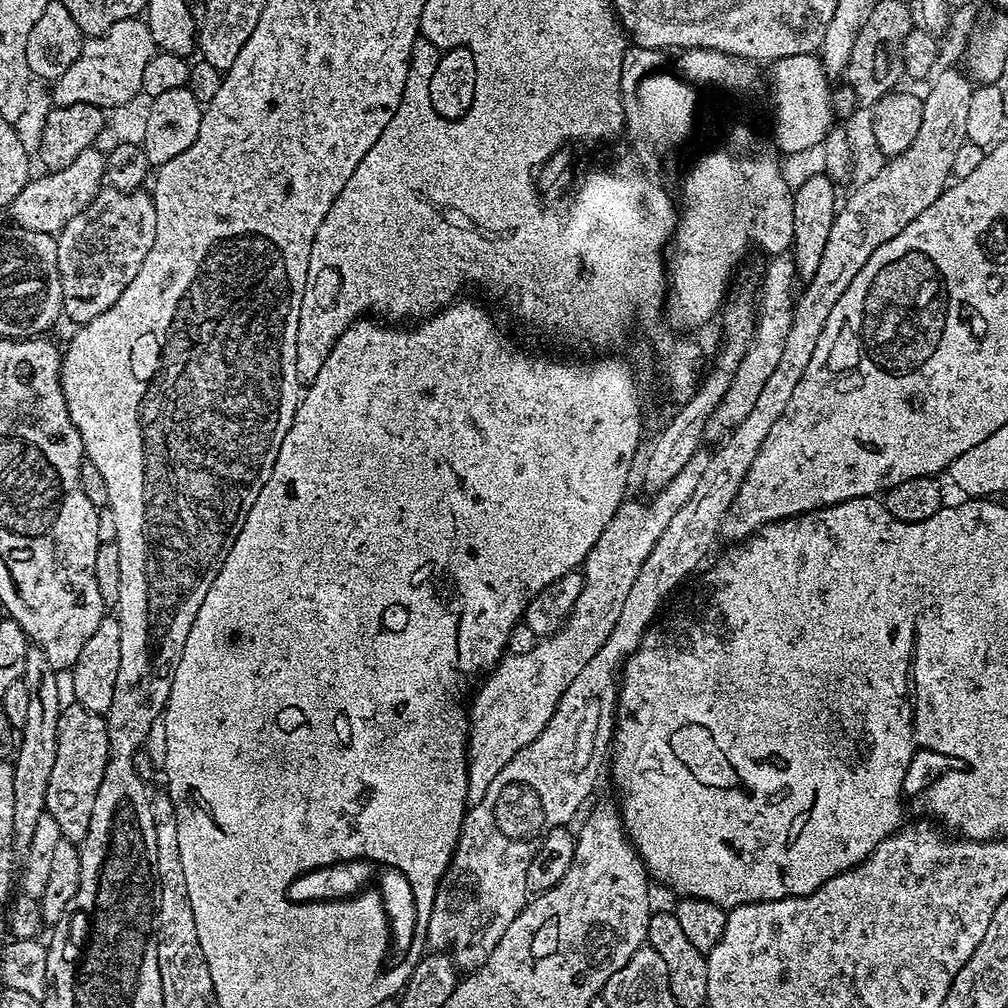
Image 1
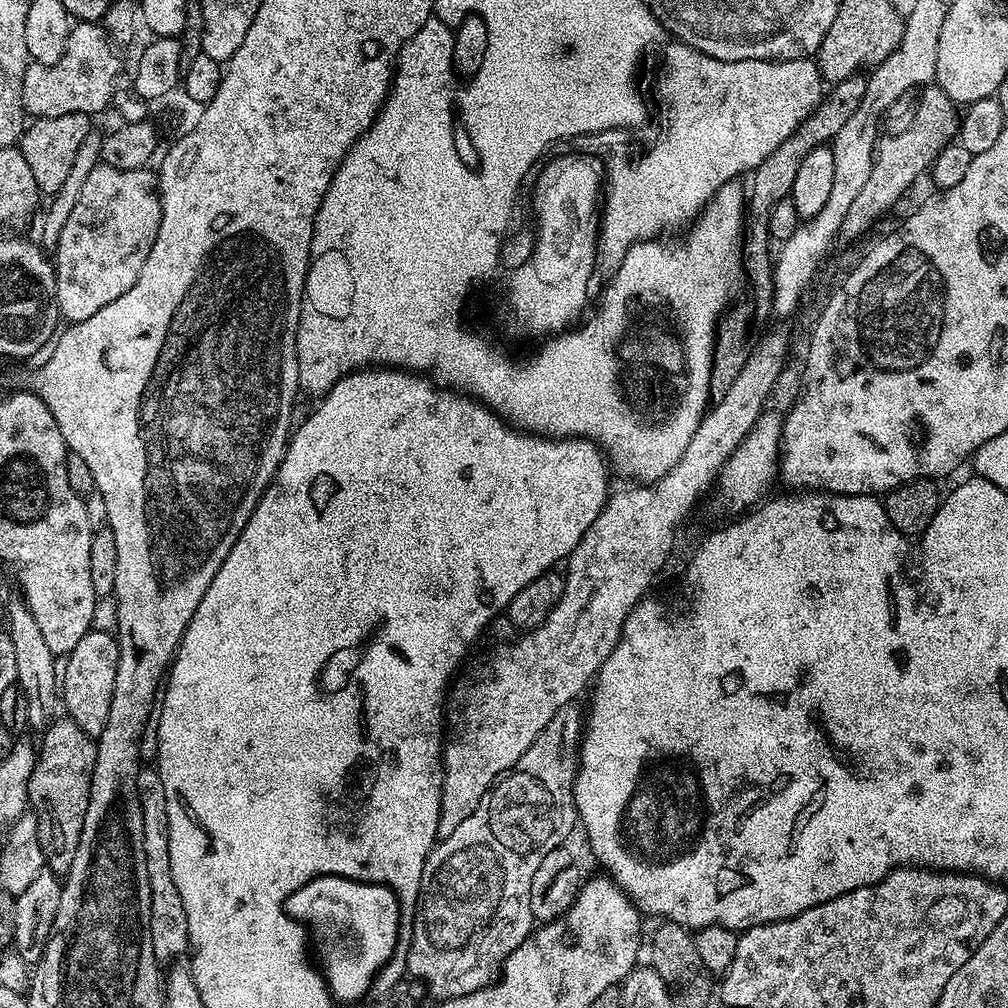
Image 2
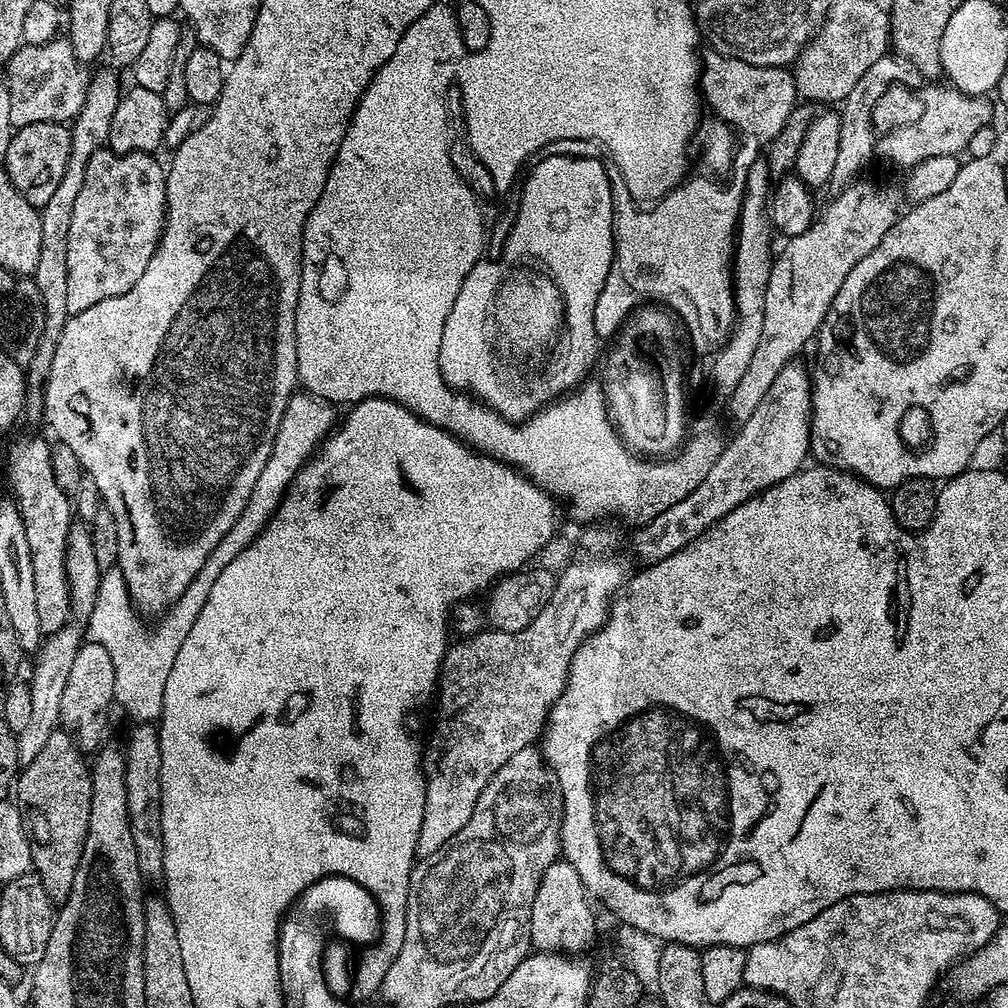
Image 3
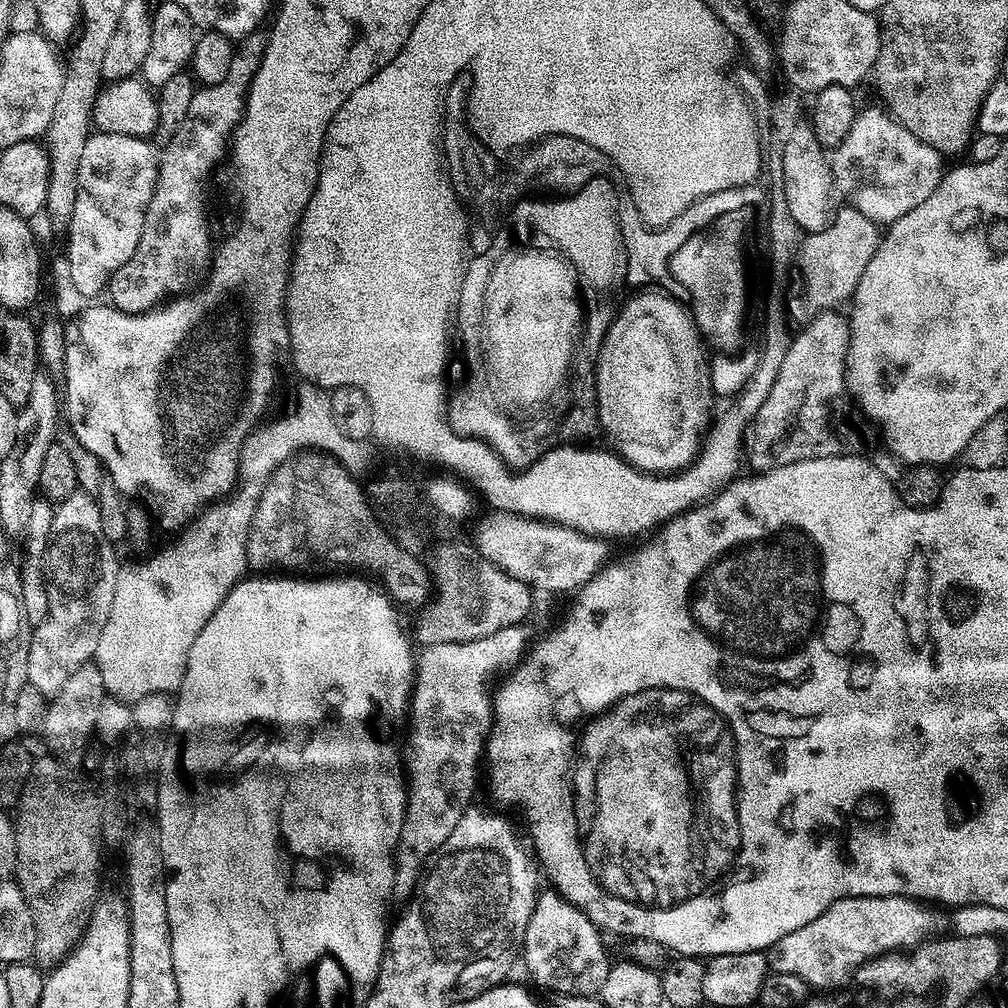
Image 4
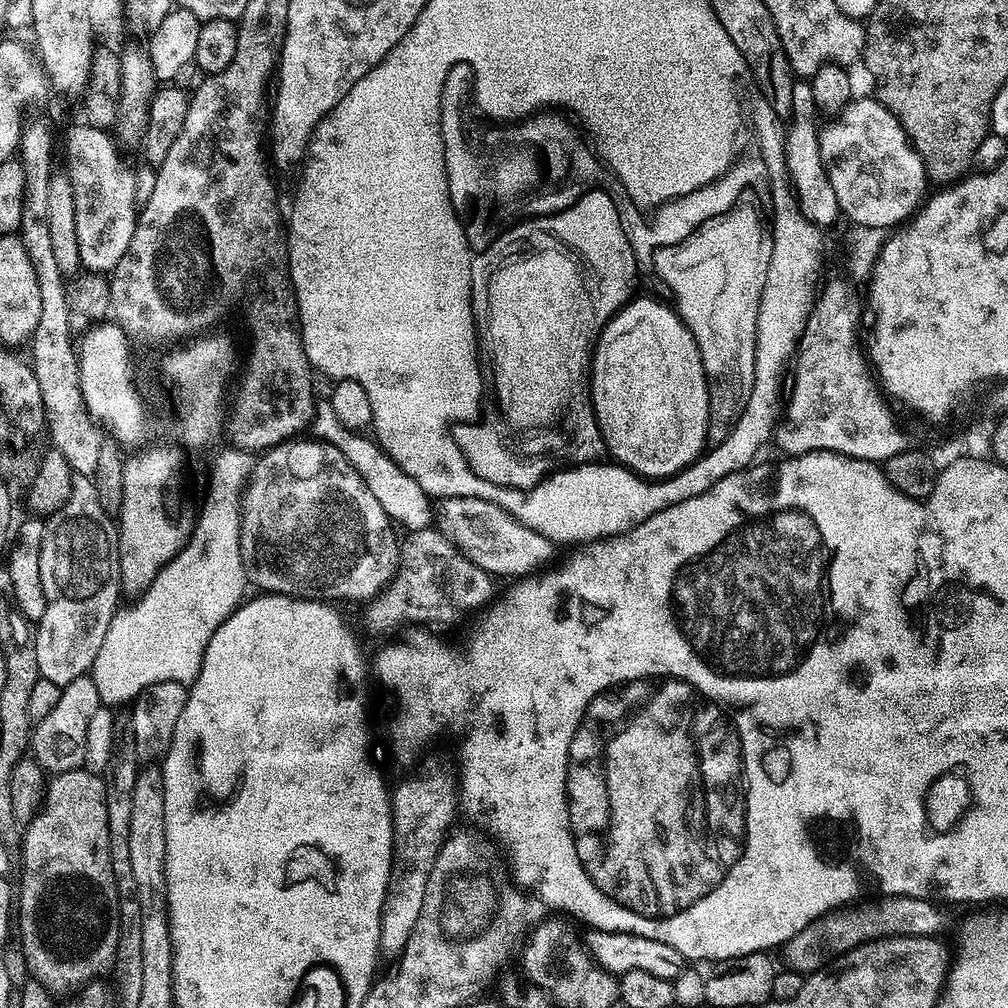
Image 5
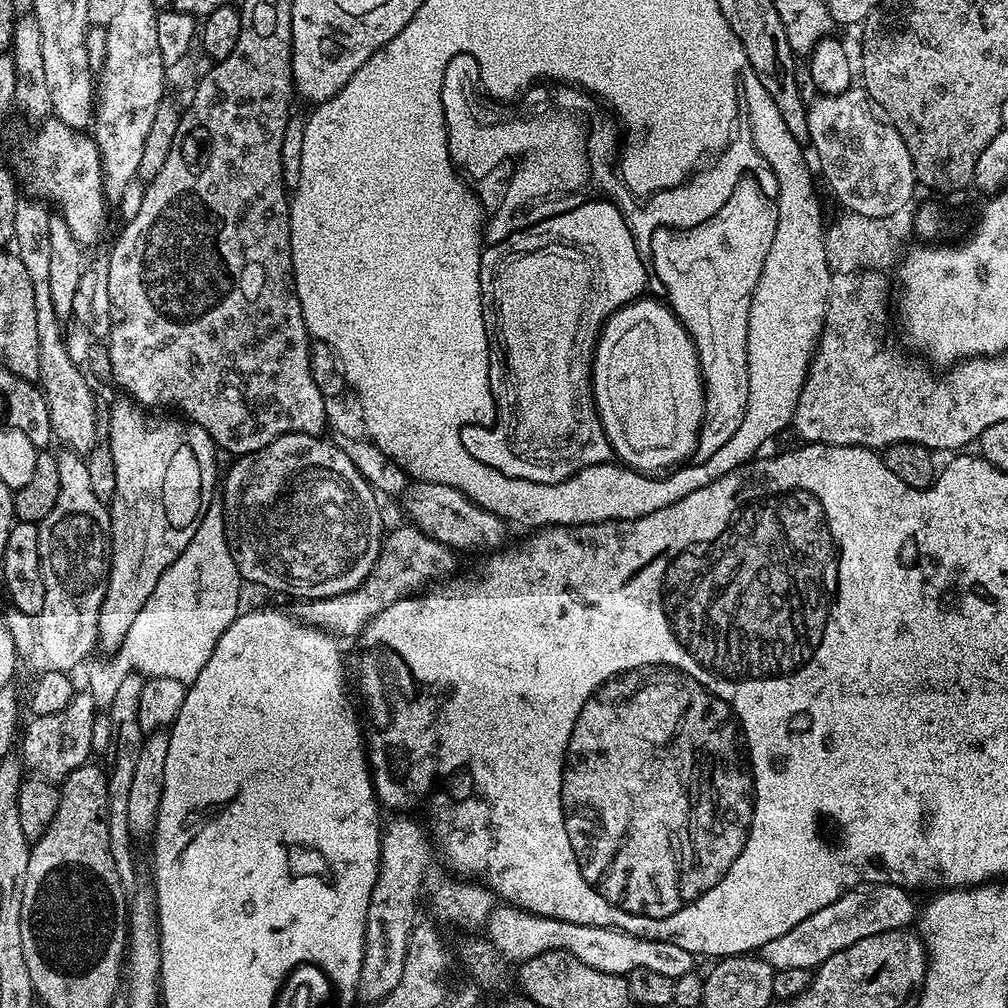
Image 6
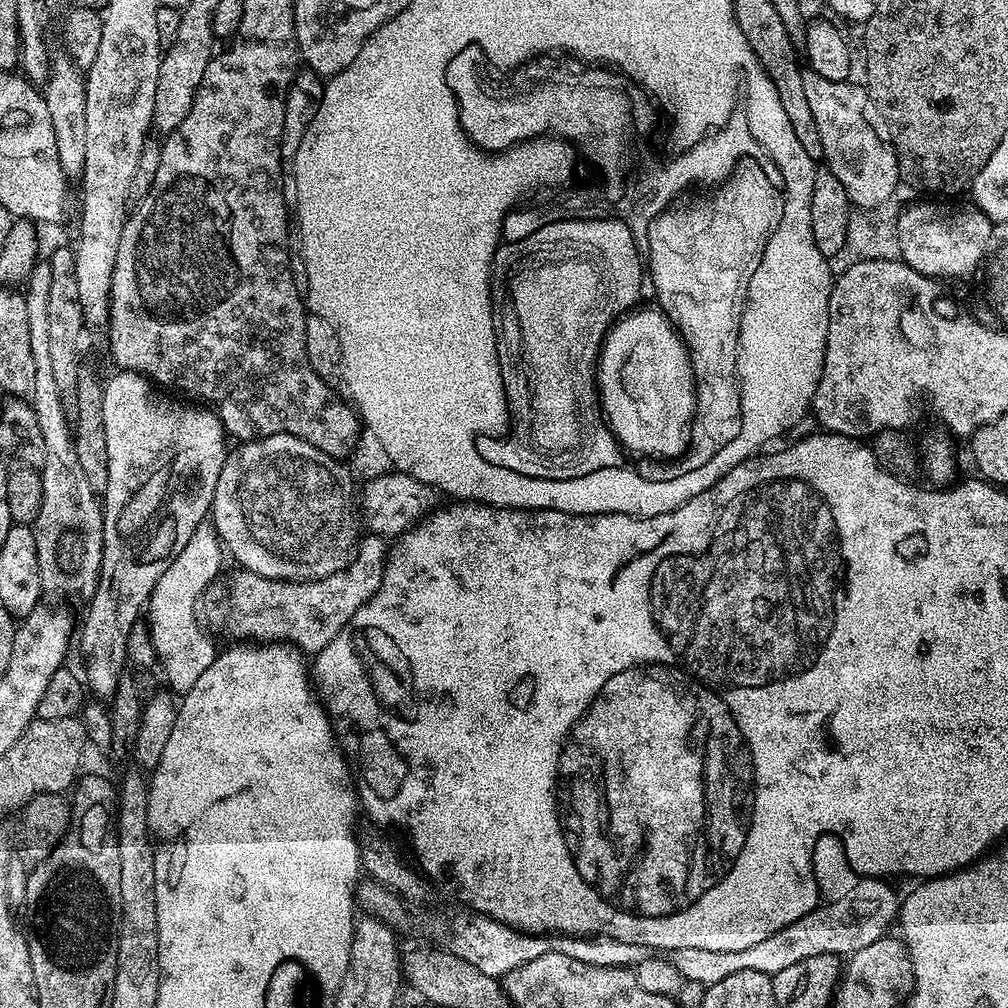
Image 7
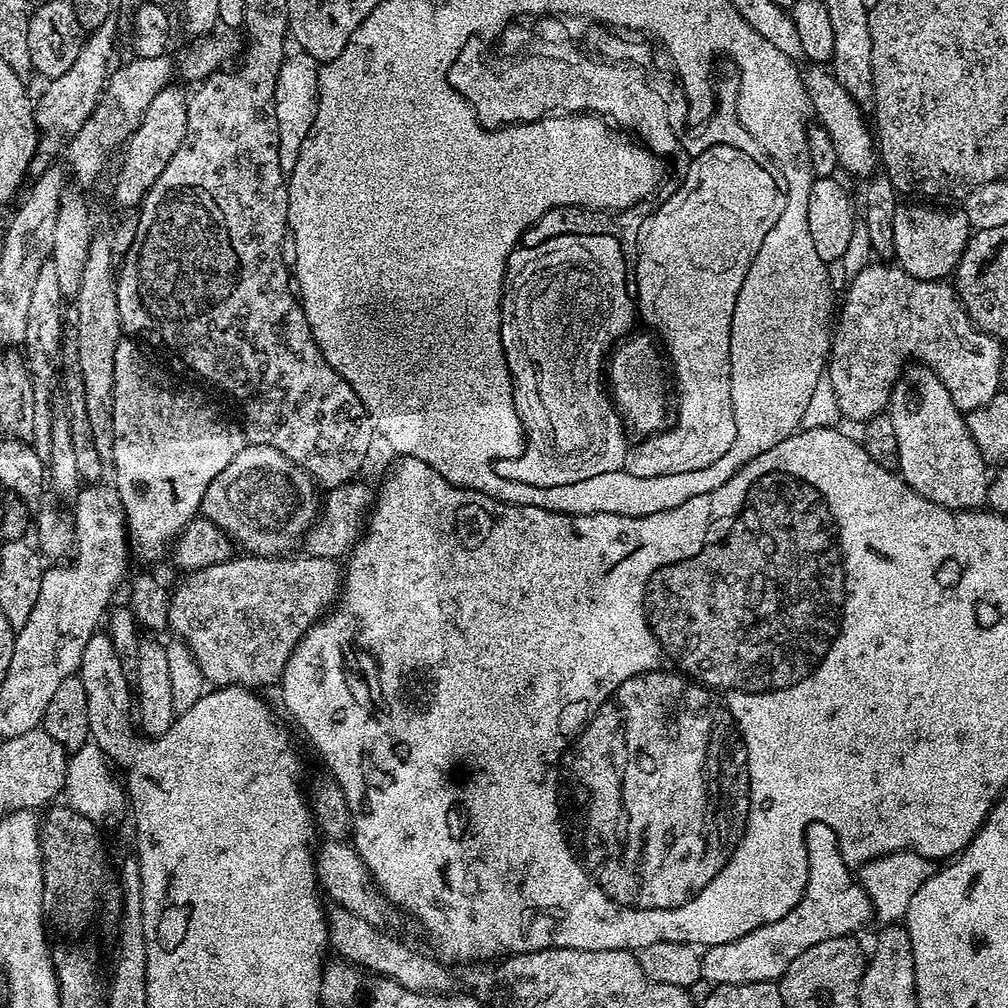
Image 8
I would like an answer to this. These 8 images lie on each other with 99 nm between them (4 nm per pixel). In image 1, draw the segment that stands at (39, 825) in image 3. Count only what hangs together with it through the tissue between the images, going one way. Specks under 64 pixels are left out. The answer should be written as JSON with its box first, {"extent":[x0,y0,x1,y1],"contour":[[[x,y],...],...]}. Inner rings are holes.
{"extent":[45,702,108,846],"contour":[[[69,702],[60,709],[58,718],[58,750],[54,753],[54,768],[50,770],[50,786],[46,786],[45,813],[58,822],[61,837],[79,846],[90,830],[90,813],[94,798],[108,761],[108,722],[99,712],[90,712],[82,705]]]}

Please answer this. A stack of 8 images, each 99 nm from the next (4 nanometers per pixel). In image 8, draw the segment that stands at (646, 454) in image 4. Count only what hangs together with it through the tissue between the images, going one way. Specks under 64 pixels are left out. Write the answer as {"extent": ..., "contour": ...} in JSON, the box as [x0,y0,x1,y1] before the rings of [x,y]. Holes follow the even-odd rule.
{"extent":[608,336,666,436],"contour":[[[636,336],[634,338],[629,337],[628,339],[625,339],[622,343],[619,343],[616,347],[615,350],[611,353],[609,362],[608,362],[608,370],[610,368],[610,384],[612,386],[612,390],[610,388],[610,392],[612,395],[612,400],[620,413],[623,421],[625,422],[625,425],[633,432],[636,431],[638,432],[640,436],[645,436],[645,435],[651,435],[656,432],[658,432],[665,424],[664,418],[666,416],[666,384],[664,382],[664,372],[666,376],[666,368],[664,365],[664,360],[661,354],[661,351],[659,350],[659,347],[655,344],[655,341],[653,342],[646,336]]]}

